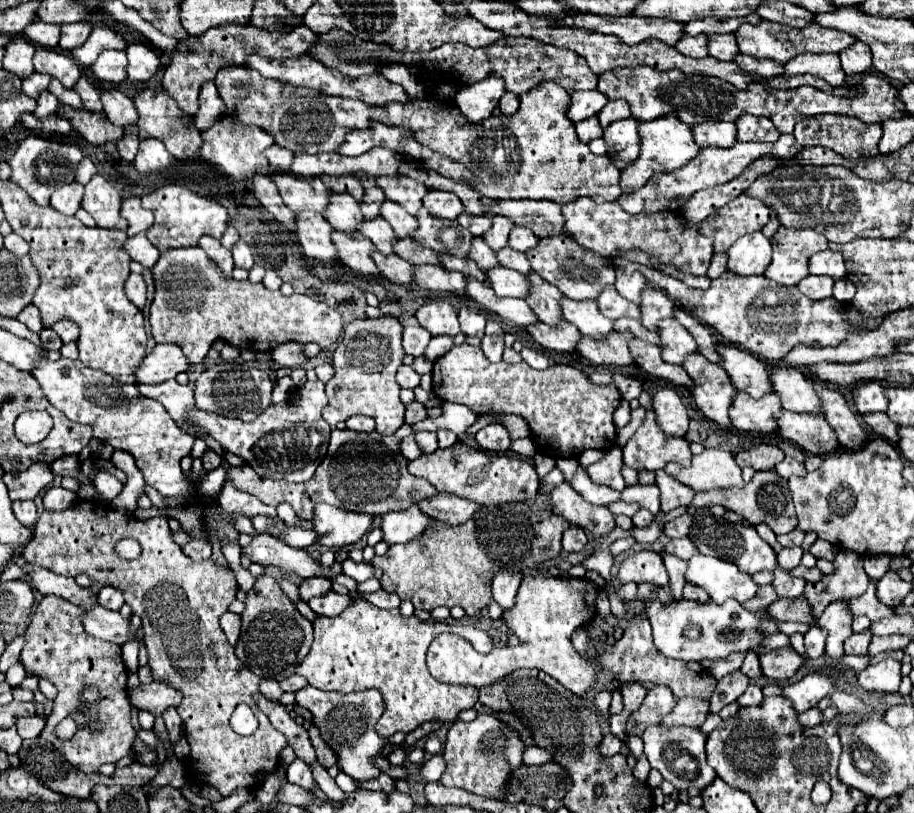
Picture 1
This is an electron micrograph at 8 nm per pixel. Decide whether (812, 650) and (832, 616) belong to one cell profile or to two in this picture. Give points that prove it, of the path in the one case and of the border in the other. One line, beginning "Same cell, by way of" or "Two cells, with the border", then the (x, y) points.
Two cells, with the border (814, 624), (818, 625), (820, 628), (822, 628), (822, 630), (825, 630), (827, 632), (824, 655)

